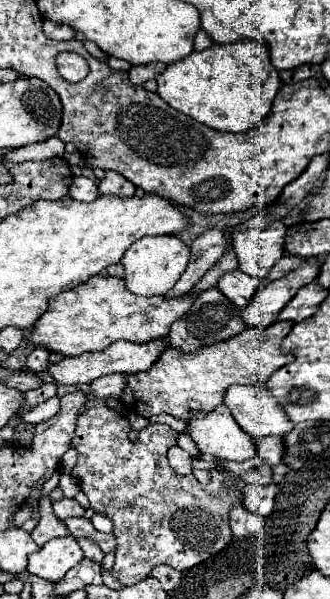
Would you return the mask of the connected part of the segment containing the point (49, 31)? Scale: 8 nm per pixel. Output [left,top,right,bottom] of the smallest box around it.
[43,20,77,40]

